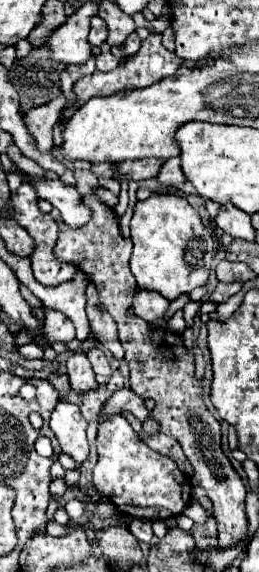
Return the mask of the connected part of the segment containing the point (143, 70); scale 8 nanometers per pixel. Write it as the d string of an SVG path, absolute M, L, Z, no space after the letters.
M149 34L143 42L141 42L141 48L137 54L129 56L125 62L121 62L115 70L111 72L99 72L95 70L93 74L89 76L83 76L79 78L75 84L73 84L73 94L75 94L75 104L73 106L67 106L61 110L61 122L67 122L75 110L79 106L83 106L83 102L95 98L95 96L111 96L111 94L117 94L117 92L125 92L125 90L137 90L137 88L145 88L149 84L155 84L159 80L163 80L165 76L173 76L179 68L183 66L183 60L179 60L179 56L175 56L175 52L167 50L163 44L161 44L161 34Z

